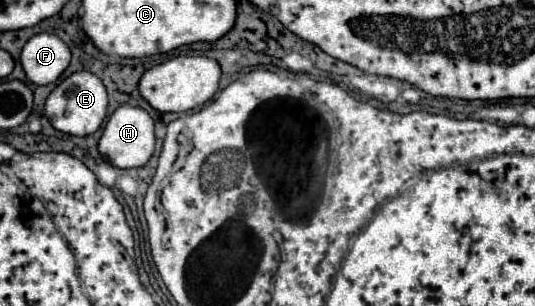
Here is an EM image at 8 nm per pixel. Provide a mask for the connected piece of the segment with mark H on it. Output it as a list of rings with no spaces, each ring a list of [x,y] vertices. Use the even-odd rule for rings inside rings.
[[[118,106],[102,130],[98,152],[116,168],[138,168],[150,160],[150,156],[154,154],[154,146],[156,146],[156,138],[154,138],[152,116],[142,108]]]

